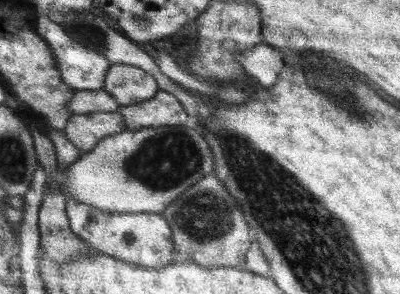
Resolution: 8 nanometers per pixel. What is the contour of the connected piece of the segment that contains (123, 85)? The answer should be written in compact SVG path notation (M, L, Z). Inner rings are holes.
M118 63L104 77L104 87L119 106L132 105L152 98L159 92L156 79L140 67Z

